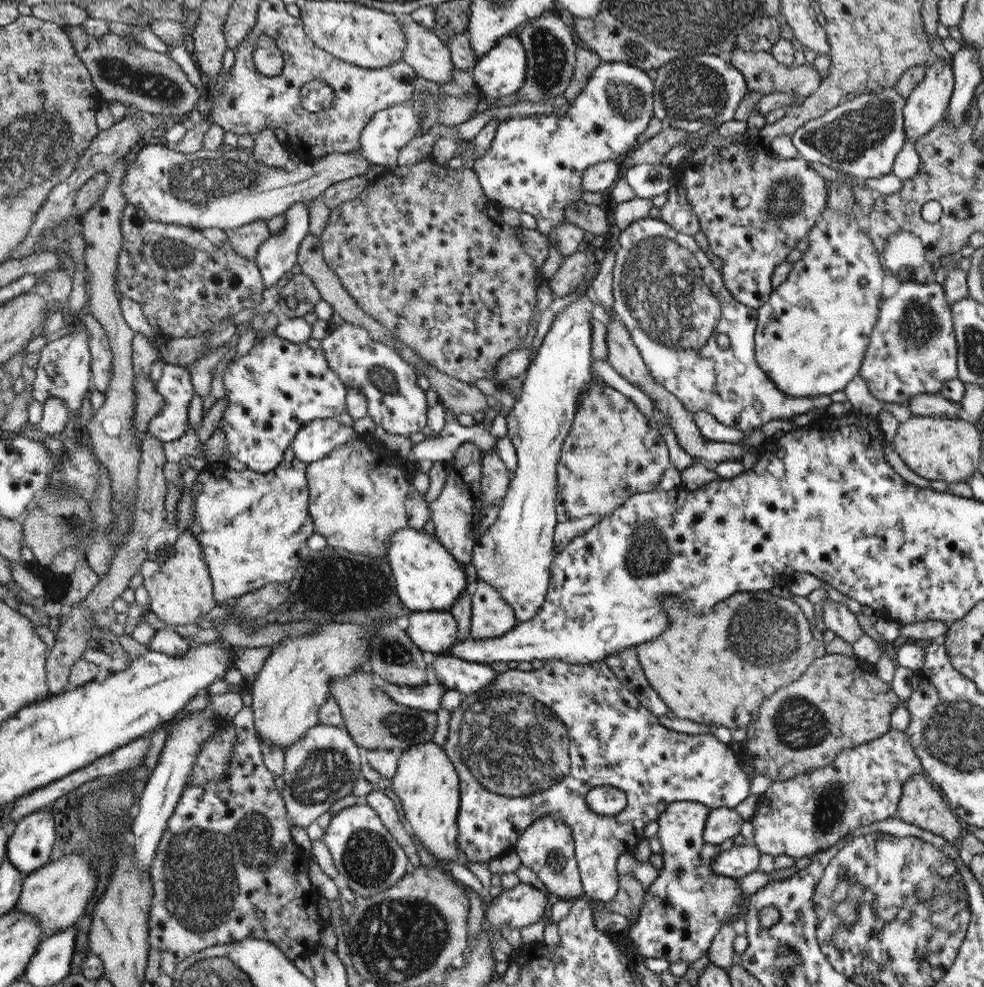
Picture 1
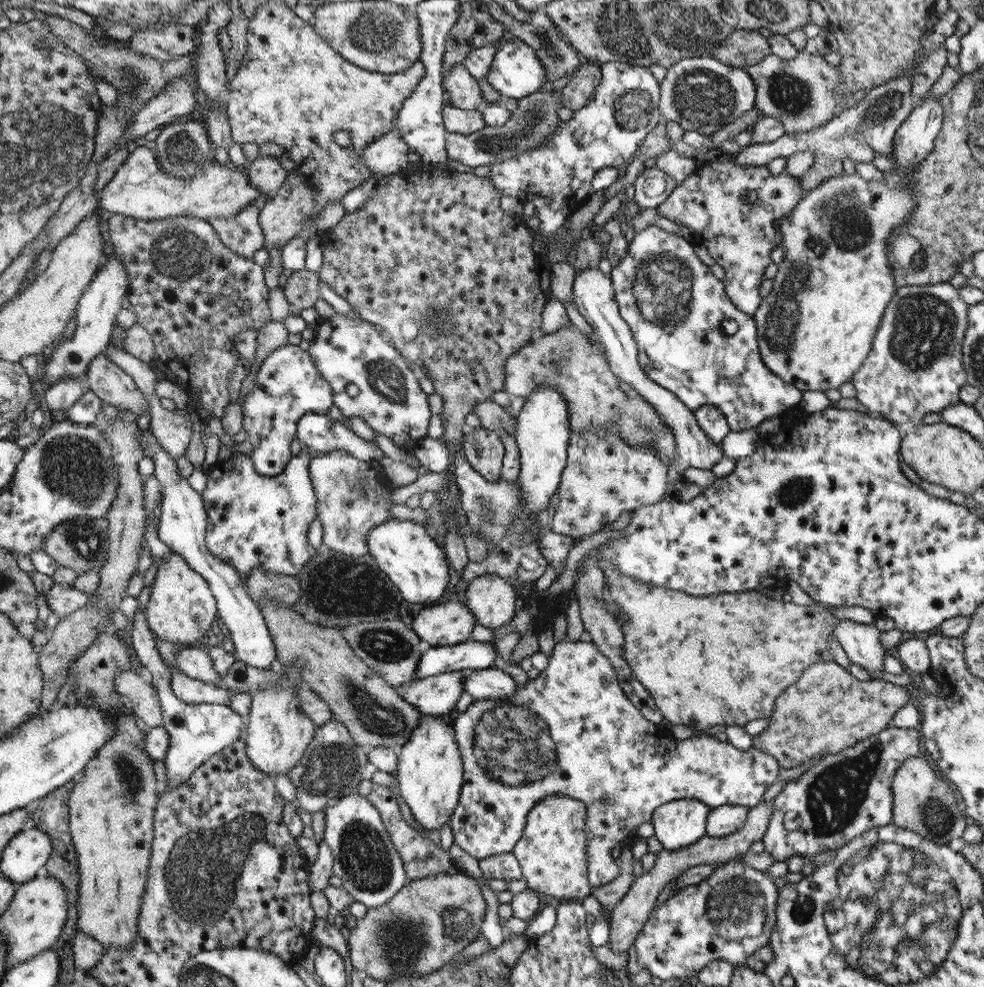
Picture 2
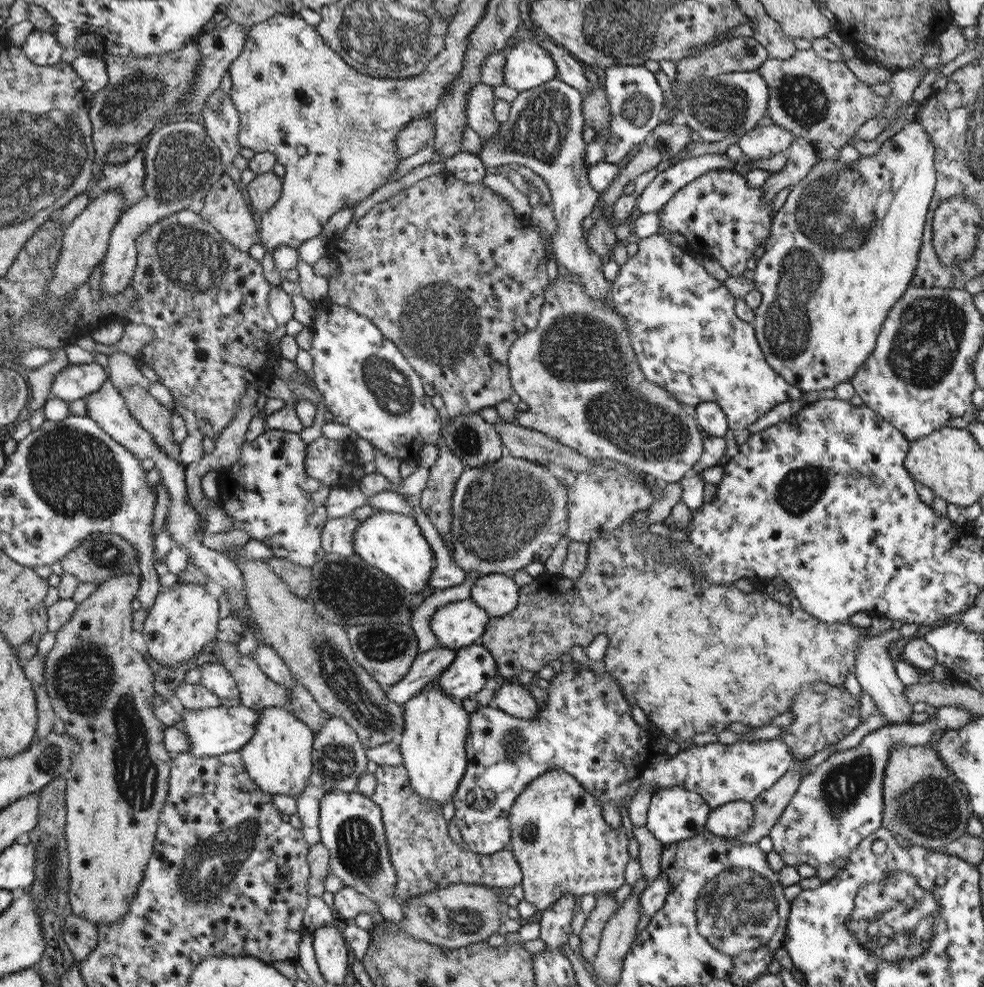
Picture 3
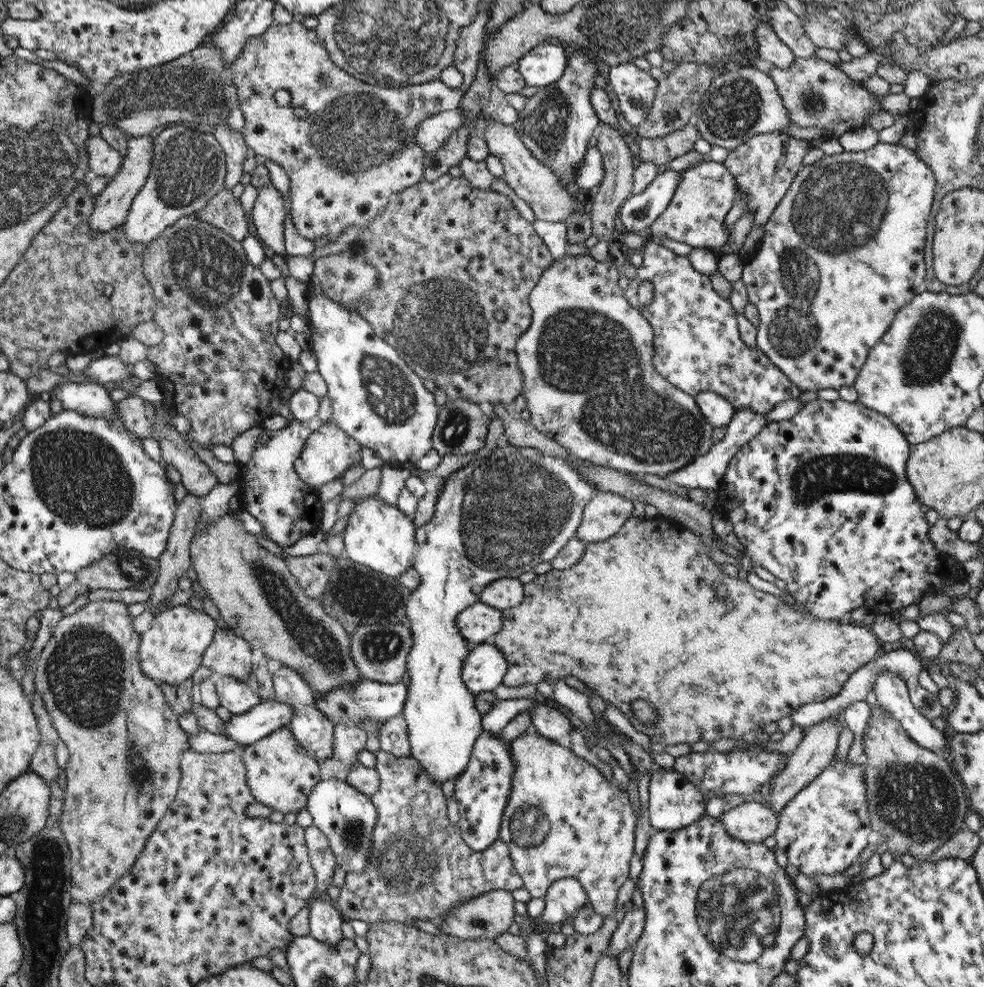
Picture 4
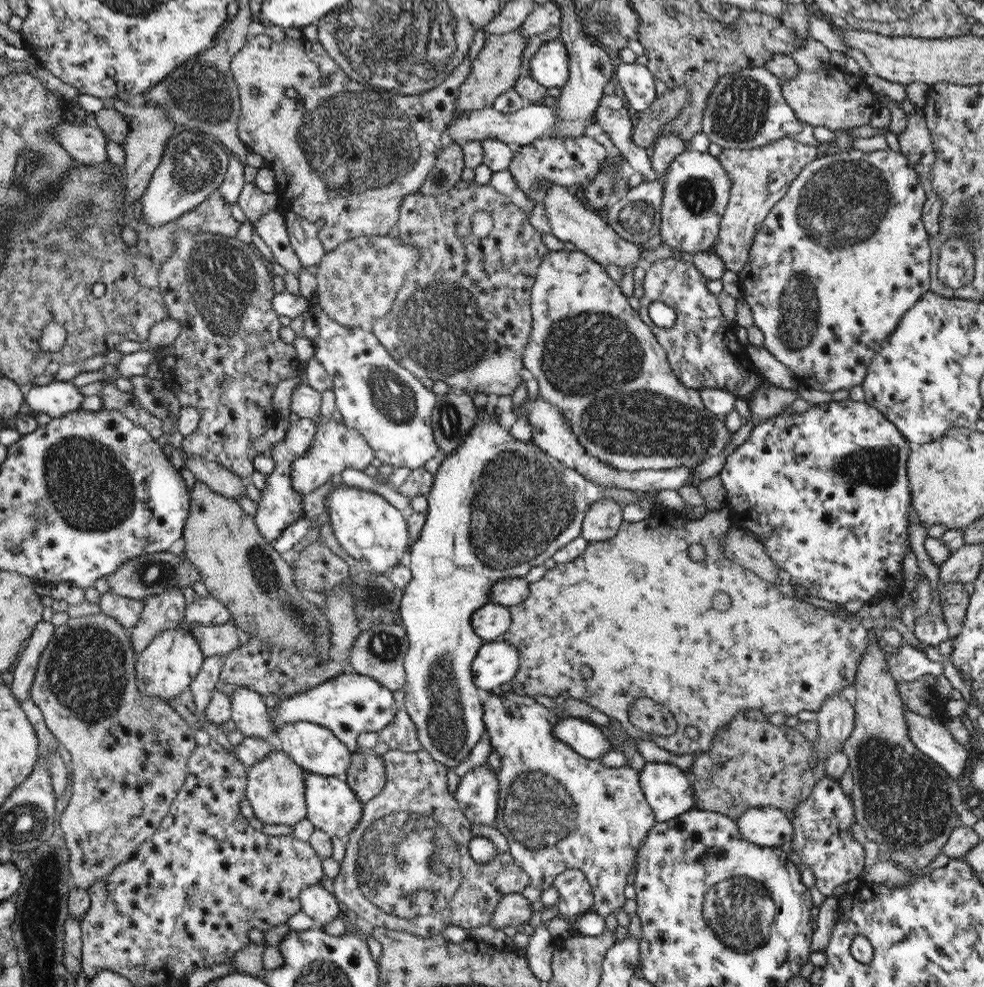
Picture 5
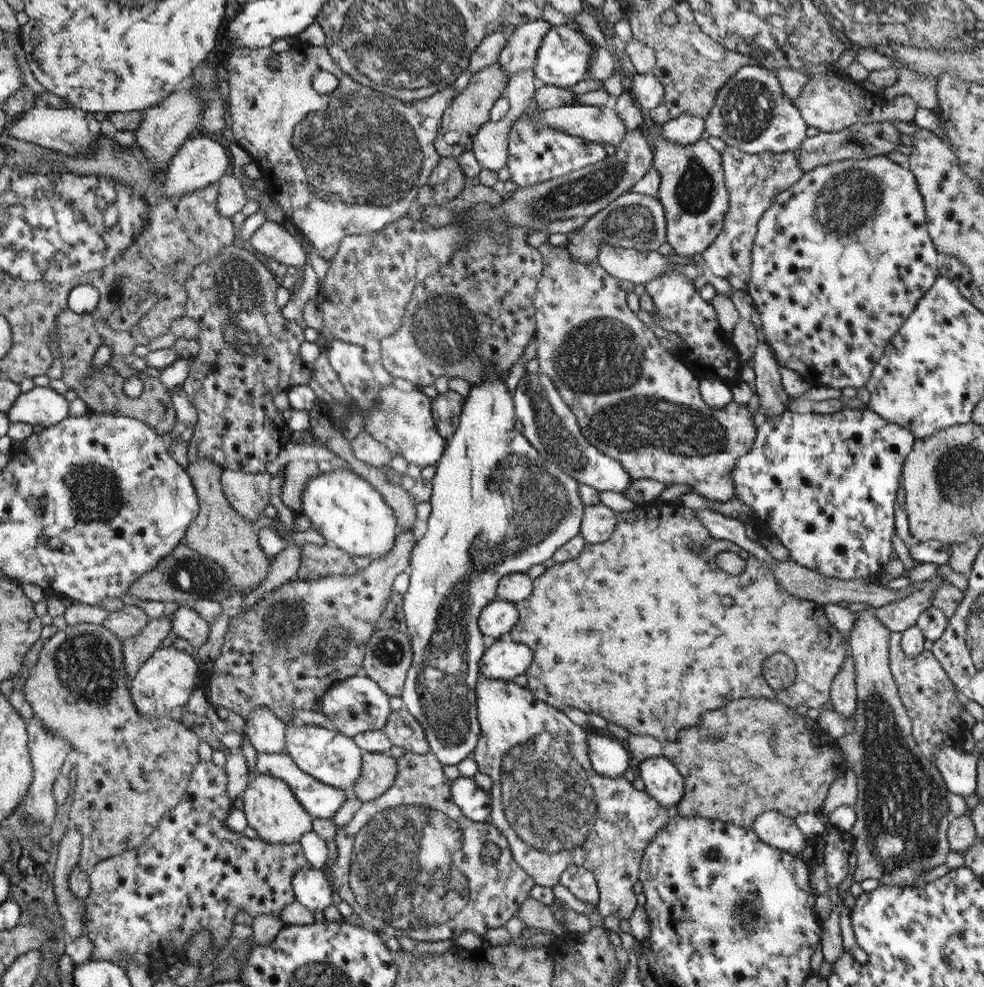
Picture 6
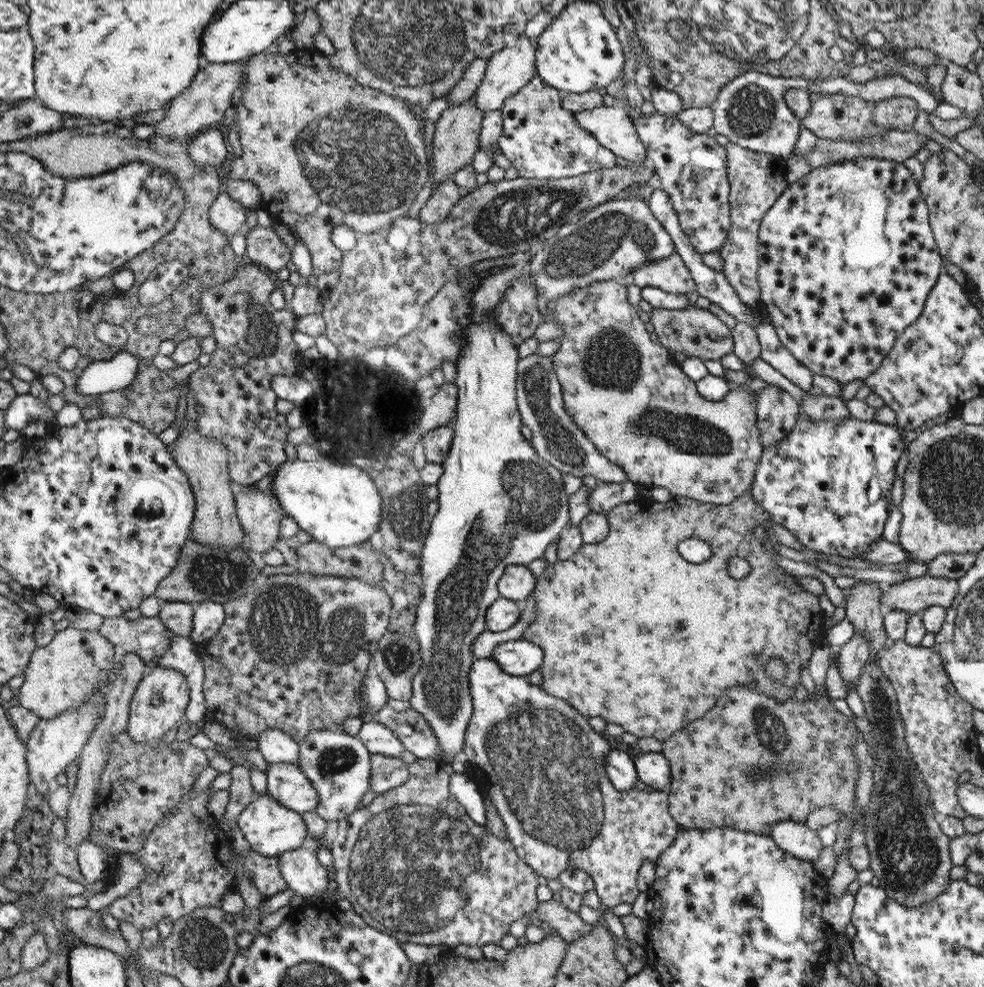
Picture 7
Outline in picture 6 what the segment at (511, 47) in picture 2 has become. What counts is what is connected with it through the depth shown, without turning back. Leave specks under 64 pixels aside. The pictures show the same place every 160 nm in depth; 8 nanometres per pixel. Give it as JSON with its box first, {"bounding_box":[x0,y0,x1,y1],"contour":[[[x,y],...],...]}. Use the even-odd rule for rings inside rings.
{"bounding_box":[534,24,592,89],"contour":[[[566,24],[550,28],[544,36],[542,47],[539,49],[538,60],[534,66],[534,75],[547,86],[571,89],[588,76],[591,68],[592,46],[588,44],[586,32],[578,24]]]}

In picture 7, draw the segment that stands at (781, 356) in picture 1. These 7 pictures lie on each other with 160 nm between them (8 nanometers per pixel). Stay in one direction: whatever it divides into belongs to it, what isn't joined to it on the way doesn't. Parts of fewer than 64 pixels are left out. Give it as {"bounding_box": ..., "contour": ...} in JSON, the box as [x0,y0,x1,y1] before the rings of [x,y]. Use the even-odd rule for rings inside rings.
{"bounding_box":[757,156,942,385],"contour":[[[858,156],[836,164],[813,168],[800,180],[789,183],[764,215],[758,231],[759,269],[757,279],[760,288],[760,302],[768,320],[774,325],[781,343],[815,374],[833,378],[843,385],[853,380],[864,380],[880,366],[890,352],[895,340],[922,314],[927,297],[937,278],[942,273],[941,254],[929,223],[929,208],[924,202],[921,190],[903,163],[880,158]]]}

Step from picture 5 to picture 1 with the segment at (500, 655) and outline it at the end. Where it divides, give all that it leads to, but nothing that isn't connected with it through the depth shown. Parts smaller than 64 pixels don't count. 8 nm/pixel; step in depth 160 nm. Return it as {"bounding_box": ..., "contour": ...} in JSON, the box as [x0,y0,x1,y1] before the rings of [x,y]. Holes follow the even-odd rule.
{"bounding_box":[384,683,448,712],"contour":[[[388,683],[384,692],[397,703],[410,708],[436,712],[442,706],[442,697],[448,688],[442,683],[421,684],[420,686],[404,686]]]}

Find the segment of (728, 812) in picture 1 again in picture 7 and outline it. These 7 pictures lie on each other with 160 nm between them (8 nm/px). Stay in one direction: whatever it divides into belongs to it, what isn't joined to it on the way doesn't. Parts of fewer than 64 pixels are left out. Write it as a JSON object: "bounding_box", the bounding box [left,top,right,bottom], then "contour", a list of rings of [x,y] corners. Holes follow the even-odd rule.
{"bounding_box":[770,820,824,863],"contour":[[[781,820],[773,824],[770,837],[781,849],[784,849],[784,852],[813,863],[818,862],[818,856],[824,848],[817,831],[806,827],[804,823],[790,820]]]}

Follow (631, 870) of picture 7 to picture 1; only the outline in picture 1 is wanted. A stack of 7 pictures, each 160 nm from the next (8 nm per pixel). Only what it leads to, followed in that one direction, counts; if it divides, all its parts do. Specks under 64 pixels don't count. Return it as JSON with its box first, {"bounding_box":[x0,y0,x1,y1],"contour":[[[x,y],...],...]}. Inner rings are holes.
{"bounding_box":[516,815,583,900],"contour":[[[542,815],[535,821],[536,824],[532,823],[532,828],[527,828],[528,832],[524,831],[522,838],[516,843],[516,853],[523,865],[530,868],[536,878],[540,878],[548,894],[566,900],[583,897],[583,881],[579,875],[573,830],[564,821],[552,815]]]}

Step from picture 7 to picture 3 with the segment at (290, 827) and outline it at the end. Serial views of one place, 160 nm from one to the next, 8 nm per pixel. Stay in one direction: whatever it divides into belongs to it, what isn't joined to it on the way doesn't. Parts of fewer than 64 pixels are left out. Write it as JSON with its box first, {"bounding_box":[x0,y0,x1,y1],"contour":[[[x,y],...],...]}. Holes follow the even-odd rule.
{"bounding_box":[242,707,315,799],"contour":[[[284,707],[263,708],[255,736],[242,748],[243,764],[252,781],[268,794],[284,794],[295,799],[302,796],[312,774],[315,733]]]}

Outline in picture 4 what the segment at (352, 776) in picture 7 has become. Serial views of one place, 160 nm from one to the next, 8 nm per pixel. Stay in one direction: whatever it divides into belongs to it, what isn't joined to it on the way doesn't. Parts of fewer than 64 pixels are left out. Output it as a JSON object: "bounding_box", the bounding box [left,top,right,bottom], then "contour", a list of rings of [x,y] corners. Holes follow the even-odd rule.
{"bounding_box":[273,665,334,762],"contour":[[[273,665],[273,684],[275,688],[274,700],[291,704],[293,706],[293,718],[288,724],[292,736],[299,741],[299,745],[317,762],[323,762],[325,758],[332,758],[334,754],[334,727],[333,723],[315,705],[316,692],[308,689],[296,670],[286,665]]]}

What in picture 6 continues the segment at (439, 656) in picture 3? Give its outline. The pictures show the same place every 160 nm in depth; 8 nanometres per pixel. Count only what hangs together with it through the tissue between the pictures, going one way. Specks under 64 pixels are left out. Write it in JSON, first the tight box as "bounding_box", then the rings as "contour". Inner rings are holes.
{"bounding_box":[315,674,390,738],"contour":[[[364,674],[352,676],[333,684],[327,694],[315,704],[317,710],[330,718],[330,728],[342,733],[346,737],[354,738],[361,732],[380,730],[385,727],[390,711],[390,697],[374,682]]]}

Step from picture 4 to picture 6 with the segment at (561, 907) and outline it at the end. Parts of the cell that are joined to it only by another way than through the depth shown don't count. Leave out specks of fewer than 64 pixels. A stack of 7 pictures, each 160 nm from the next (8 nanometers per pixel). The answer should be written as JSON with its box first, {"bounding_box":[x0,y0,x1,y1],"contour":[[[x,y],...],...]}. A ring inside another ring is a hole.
{"bounding_box":[559,865,599,905],"contour":[[[572,865],[563,872],[559,883],[585,903],[596,905],[599,901],[599,885],[590,869]]]}

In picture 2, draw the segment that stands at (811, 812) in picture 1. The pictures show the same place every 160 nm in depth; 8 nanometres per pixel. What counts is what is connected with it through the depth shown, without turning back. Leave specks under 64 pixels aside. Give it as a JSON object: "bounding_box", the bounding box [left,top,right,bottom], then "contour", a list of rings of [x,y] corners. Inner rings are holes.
{"bounding_box":[762,726,920,861],"contour":[[[887,726],[883,731],[871,734],[851,747],[834,755],[824,756],[818,765],[810,768],[803,776],[788,781],[772,800],[773,813],[762,840],[764,851],[771,854],[776,861],[786,861],[793,856],[806,859],[812,854],[836,851],[861,834],[892,822],[892,779],[904,760],[920,754],[920,738],[917,729]]]}

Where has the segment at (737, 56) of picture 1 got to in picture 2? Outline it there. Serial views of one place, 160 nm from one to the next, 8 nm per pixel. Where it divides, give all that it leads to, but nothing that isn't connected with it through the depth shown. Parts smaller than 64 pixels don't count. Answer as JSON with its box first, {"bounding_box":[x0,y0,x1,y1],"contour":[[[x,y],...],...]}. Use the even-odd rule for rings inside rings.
{"bounding_box":[744,51,853,134],"contour":[[[806,51],[799,52],[790,60],[782,60],[770,53],[762,61],[744,67],[756,86],[755,106],[764,116],[780,120],[787,134],[818,128],[847,109],[844,103],[853,92],[840,96],[834,94],[842,83],[840,72],[836,69],[823,57],[812,56]]]}

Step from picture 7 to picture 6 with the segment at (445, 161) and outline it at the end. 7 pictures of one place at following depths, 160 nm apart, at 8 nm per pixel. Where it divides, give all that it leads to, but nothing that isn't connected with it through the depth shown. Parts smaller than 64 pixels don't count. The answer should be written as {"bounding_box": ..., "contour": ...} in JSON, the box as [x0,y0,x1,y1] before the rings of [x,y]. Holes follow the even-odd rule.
{"bounding_box":[435,64,509,158],"contour":[[[491,64],[482,68],[482,71],[472,76],[470,83],[458,96],[453,98],[452,104],[443,112],[442,126],[439,128],[438,138],[435,140],[436,149],[440,157],[458,158],[460,155],[471,151],[474,135],[490,120],[491,108],[495,102],[505,96],[509,84],[508,73],[501,68],[501,64]]]}

